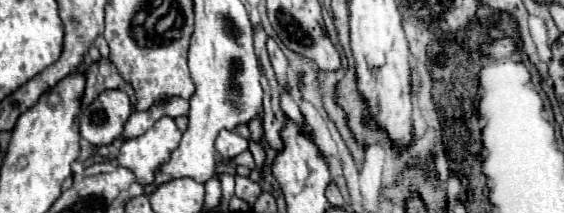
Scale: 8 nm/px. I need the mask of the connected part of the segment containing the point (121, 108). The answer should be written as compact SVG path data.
M104 91L80 117L80 133L92 145L110 145L124 131L132 113L130 97L124 91Z

